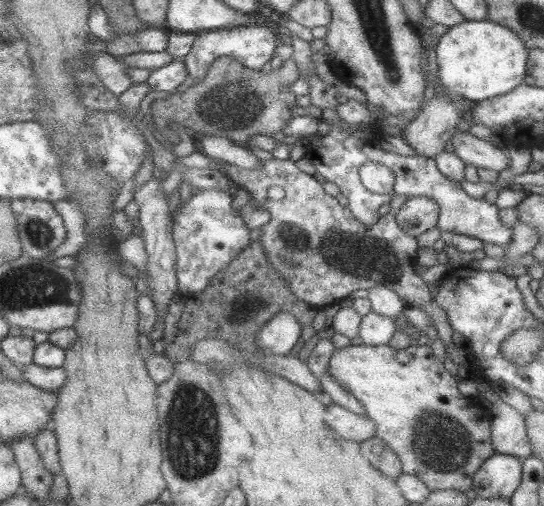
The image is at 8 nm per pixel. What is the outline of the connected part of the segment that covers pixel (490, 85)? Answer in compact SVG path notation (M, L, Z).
M463 20L463 23L449 27L438 39L435 46L435 63L439 83L445 87L446 94L452 93L469 101L483 101L498 95L506 94L524 83L527 49L519 37L510 29L487 20Z

